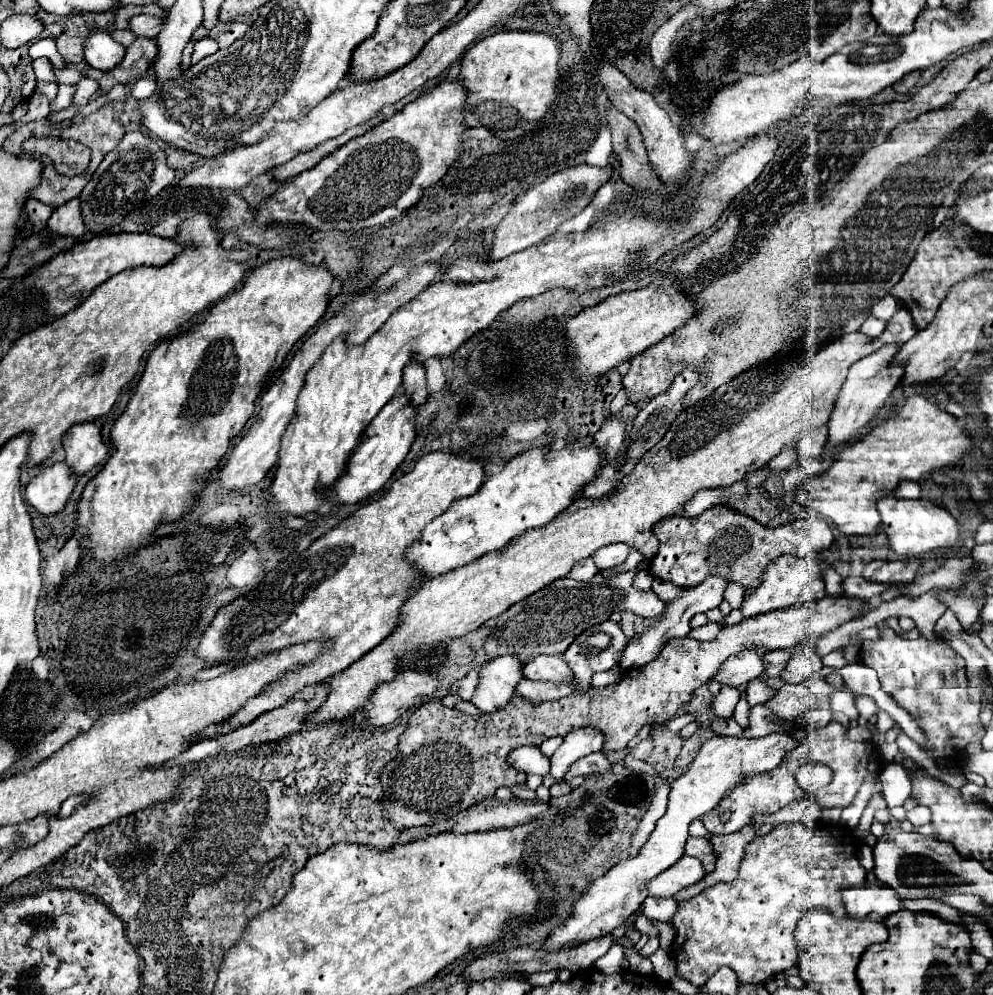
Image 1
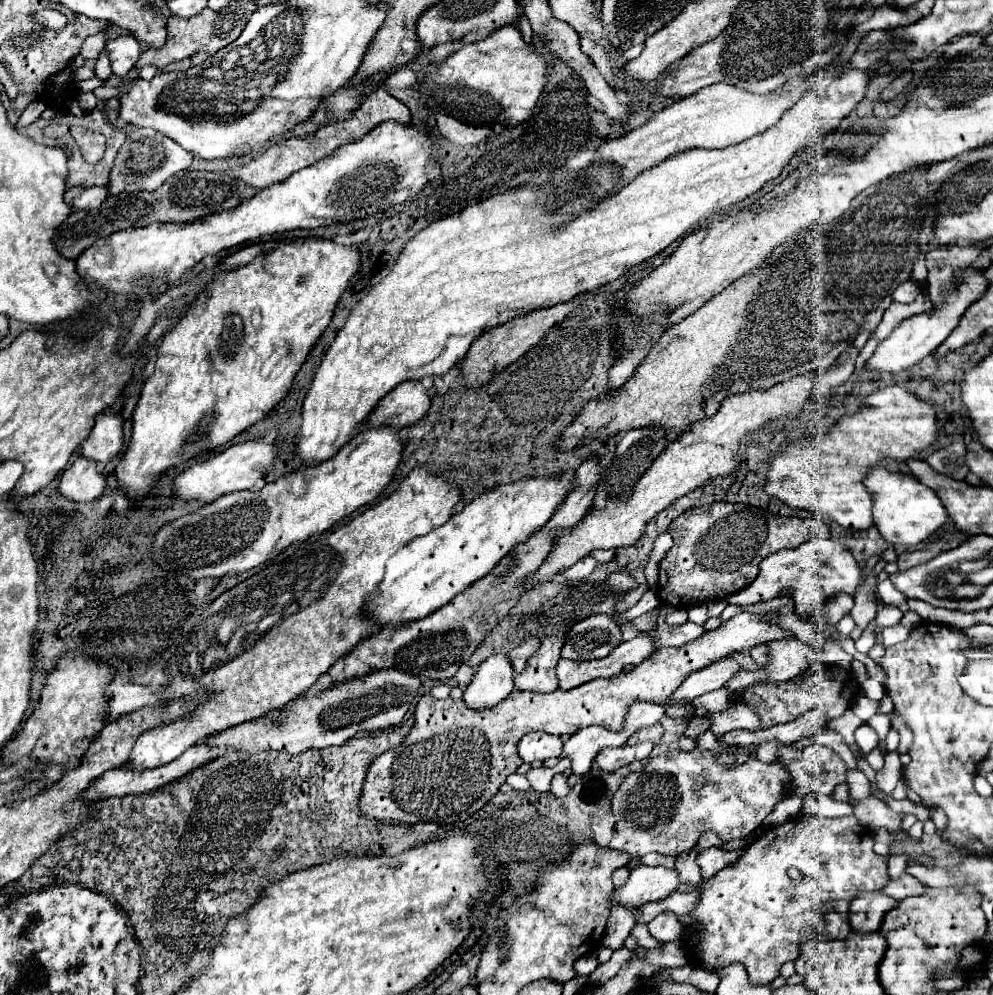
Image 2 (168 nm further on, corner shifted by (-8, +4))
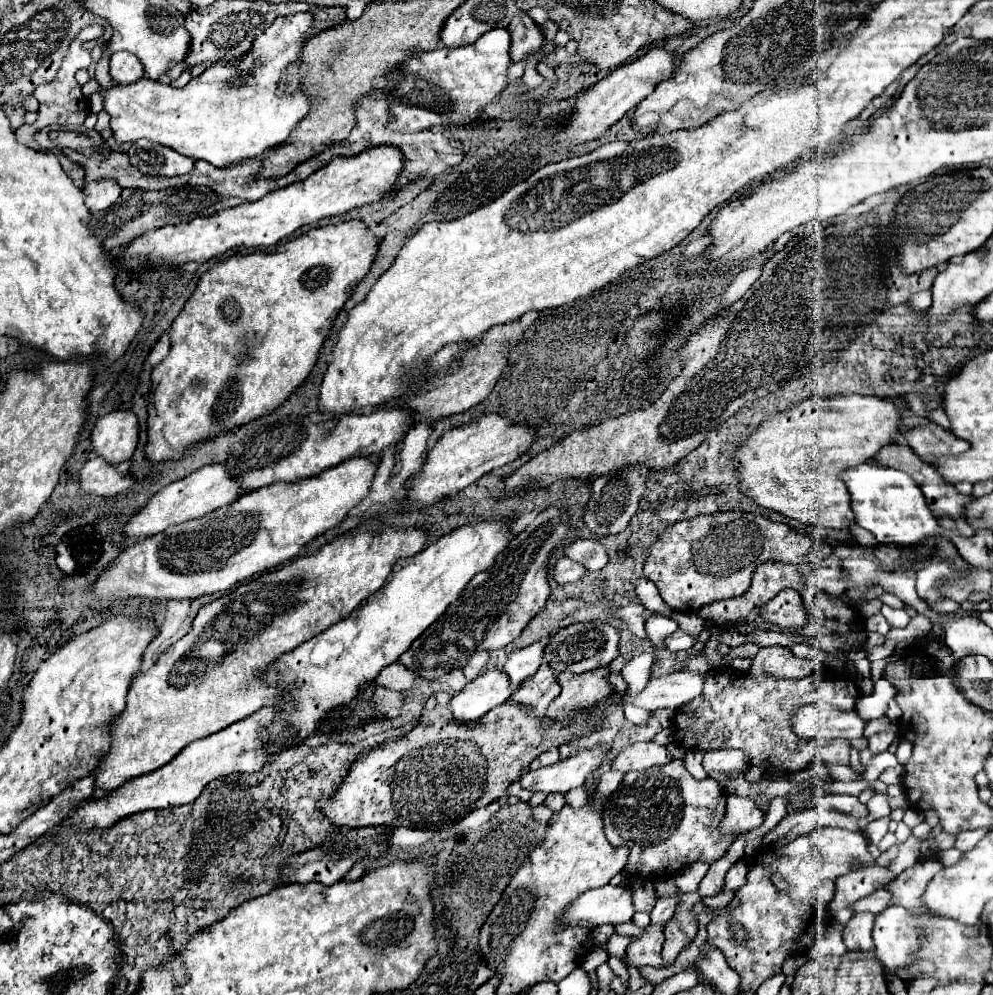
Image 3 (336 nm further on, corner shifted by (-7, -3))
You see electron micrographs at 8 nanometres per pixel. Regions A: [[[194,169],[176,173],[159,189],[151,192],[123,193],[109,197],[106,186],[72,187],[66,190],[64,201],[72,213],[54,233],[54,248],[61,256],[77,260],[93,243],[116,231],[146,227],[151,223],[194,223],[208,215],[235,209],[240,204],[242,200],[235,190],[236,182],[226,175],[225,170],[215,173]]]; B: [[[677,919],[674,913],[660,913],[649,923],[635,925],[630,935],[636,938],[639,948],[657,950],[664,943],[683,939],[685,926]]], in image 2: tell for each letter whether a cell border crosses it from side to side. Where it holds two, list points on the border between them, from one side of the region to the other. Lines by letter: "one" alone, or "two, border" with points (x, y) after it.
A: two, border (109, 197), (93, 209), (72, 210)
B: two, border (646, 923), (648, 932), (663, 943)

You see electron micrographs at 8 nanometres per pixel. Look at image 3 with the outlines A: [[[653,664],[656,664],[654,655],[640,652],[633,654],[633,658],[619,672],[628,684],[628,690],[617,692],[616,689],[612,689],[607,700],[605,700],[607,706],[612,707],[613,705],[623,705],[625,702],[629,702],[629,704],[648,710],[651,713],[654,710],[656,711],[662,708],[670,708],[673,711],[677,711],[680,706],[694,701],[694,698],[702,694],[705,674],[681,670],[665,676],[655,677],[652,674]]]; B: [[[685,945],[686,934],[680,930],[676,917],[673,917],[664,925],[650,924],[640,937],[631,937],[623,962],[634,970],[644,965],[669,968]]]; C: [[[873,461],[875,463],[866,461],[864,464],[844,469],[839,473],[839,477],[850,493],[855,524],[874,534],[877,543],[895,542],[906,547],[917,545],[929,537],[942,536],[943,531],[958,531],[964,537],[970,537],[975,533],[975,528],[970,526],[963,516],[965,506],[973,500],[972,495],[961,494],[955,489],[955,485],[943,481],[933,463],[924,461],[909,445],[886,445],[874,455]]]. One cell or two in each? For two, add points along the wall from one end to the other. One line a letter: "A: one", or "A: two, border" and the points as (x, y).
A: two, border (652, 674), (644, 687), (632, 695), (627, 692)
B: two, border (664, 924), (664, 939), (660, 952), (661, 966)
C: two, border (875, 463), (897, 468), (912, 478), (923, 493), (925, 503), (942, 531)

